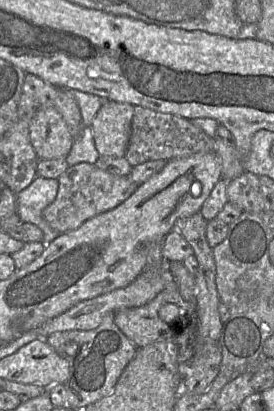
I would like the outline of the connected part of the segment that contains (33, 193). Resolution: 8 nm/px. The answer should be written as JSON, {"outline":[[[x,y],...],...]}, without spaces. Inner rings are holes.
{"outline":[[[37,175],[29,186],[16,194],[16,213],[22,222],[34,224],[42,230],[44,243],[50,243],[59,235],[42,216],[43,210],[55,200],[58,186],[58,179]]]}

